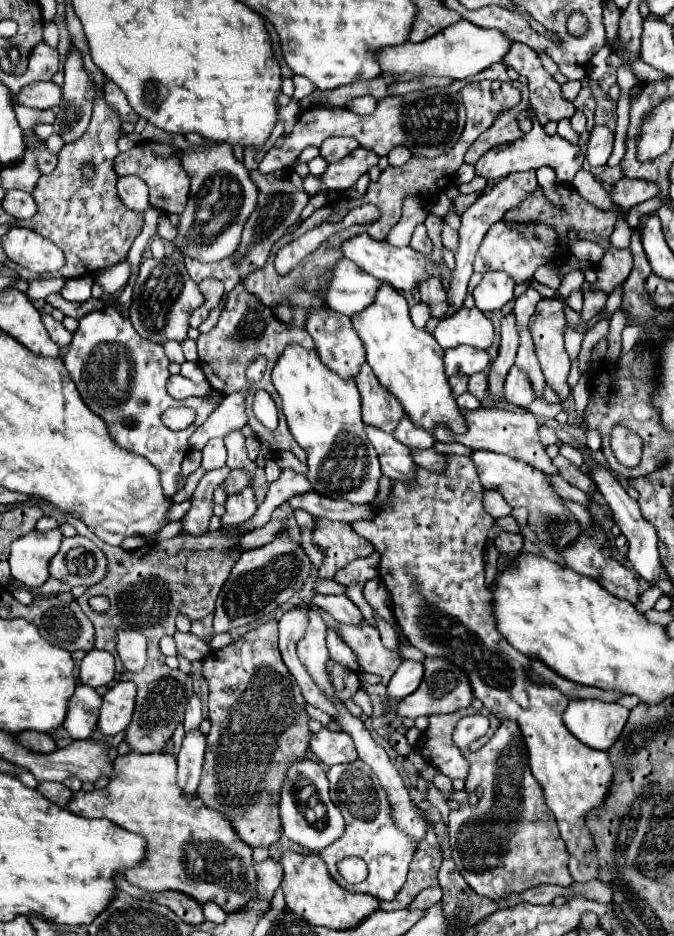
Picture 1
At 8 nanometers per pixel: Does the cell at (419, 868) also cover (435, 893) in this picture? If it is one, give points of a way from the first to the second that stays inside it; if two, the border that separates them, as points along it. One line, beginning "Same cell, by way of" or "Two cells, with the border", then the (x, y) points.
Two cells, with the border (405, 910), (406, 905), (413, 901), (420, 891), (439, 886)

